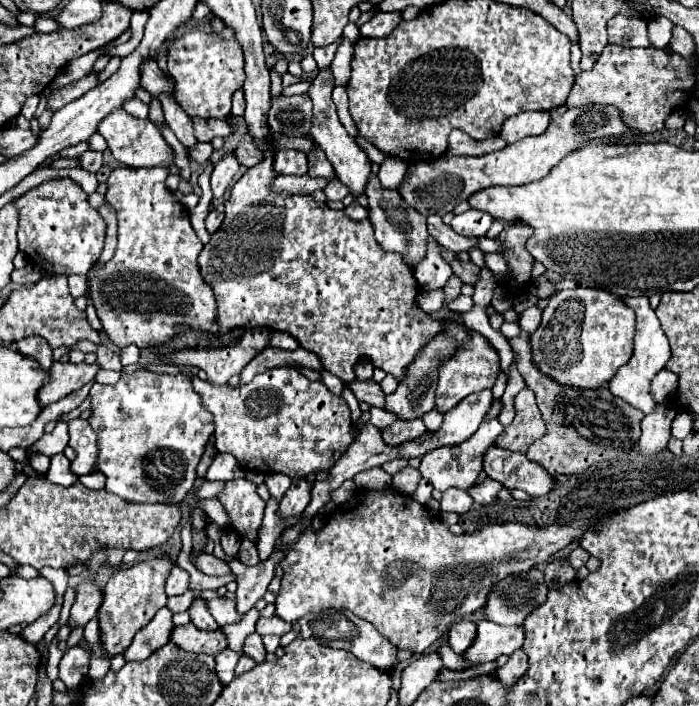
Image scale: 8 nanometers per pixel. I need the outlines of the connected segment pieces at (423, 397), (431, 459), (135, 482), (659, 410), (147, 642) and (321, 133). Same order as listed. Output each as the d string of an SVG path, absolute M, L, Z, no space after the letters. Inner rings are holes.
M441 319L441 323L443 323L441 333L437 333L429 343L425 343L419 349L415 359L407 365L405 375L399 381L397 389L391 395L387 395L385 409L397 413L401 419L417 419L435 407L435 389L437 389L441 363L447 363L447 359L451 359L451 355L455 355L459 351L459 347L465 347L467 341L471 339L469 327L465 323L455 321L455 319Z
M499 419L483 421L481 427L475 431L475 435L465 439L461 445L445 445L445 447L437 447L437 449L425 453L421 459L421 467L419 467L421 475L439 491L445 491L449 487L469 489L475 483L477 475L483 471L485 451L495 443L495 439L501 431L503 431L503 425L499 423Z
M139 369L139 371L133 371L133 373L121 373L121 379L115 383L115 385L101 385L101 383L95 383L89 392L91 397L91 417L89 417L89 423L93 427L93 431L97 433L97 443L99 443L99 461L97 461L97 467L99 471L107 477L107 491L121 497L123 501L129 501L129 503L179 503L185 499L185 495L193 489L195 485L195 479L197 479L197 465L199 465L199 459L205 451L205 443L209 439L209 435L213 433L213 419L211 419L211 413L203 411L203 407L199 407L199 395L195 395L193 391L193 385L191 385L191 379L187 375L165 375L165 373L153 373L153 371L147 371L147 369Z
M657 405L653 413L645 415L641 421L639 449L643 455L657 455L667 449L671 437L671 421L677 411L671 405Z
M169 607L159 609L155 613L155 617L147 623L147 627L143 627L143 631L139 631L133 637L133 643L123 653L125 659L127 661L143 661L143 659L147 659L147 655L157 651L159 647L163 647L171 639L173 629L175 629L173 611Z
M331 67L319 69L317 77L311 83L309 89L309 97L313 101L313 127L311 127L311 137L313 141L325 151L327 159L331 161L337 179L343 181L349 187L349 193L357 199L357 197L365 197L365 189L367 189L367 181L371 175L371 161L367 157L367 153L357 145L355 139L351 139L345 131L345 127L341 125L337 111L335 111L335 103L331 101L331 91L333 91L335 83L333 83L333 73Z

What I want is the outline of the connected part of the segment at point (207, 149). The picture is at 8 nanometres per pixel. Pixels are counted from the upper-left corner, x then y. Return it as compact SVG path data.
M199 143L195 149L193 149L193 157L199 161L199 163L207 163L207 159L211 157L213 153L213 145L211 143Z

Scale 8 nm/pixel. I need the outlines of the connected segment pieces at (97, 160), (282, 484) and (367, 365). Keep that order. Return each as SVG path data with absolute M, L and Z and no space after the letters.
M87 151L79 159L81 159L81 169L85 169L89 173L97 173L99 167L103 165L103 153L101 151Z
M265 475L265 485L269 487L269 493L271 493L271 499L281 499L287 489L291 487L291 479L285 477L285 475Z
M359 357L357 365L355 365L355 373L357 373L359 381L371 379L371 375L373 375L373 363L367 361L367 357Z

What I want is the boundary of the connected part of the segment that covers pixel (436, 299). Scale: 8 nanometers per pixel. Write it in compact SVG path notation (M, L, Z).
M437 289L437 291L419 291L415 303L425 313L427 311L439 311L441 303L443 303L443 291L441 289Z

